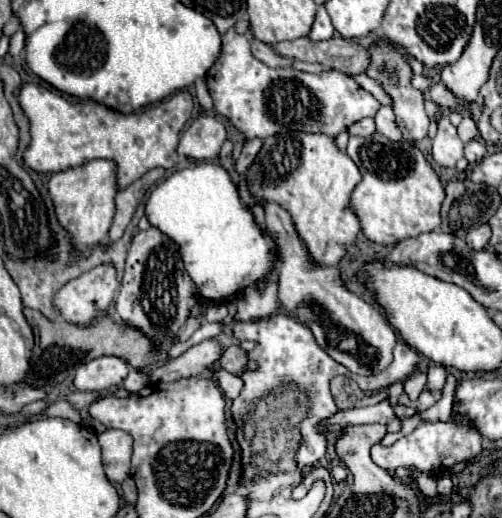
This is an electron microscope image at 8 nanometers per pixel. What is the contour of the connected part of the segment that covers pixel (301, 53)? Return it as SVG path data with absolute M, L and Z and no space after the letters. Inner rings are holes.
M334 36L324 42L312 42L310 38L298 38L292 42L278 42L278 54L304 60L304 62L320 62L334 70L346 74L360 74L368 66L368 50L352 40L344 40L342 36Z

